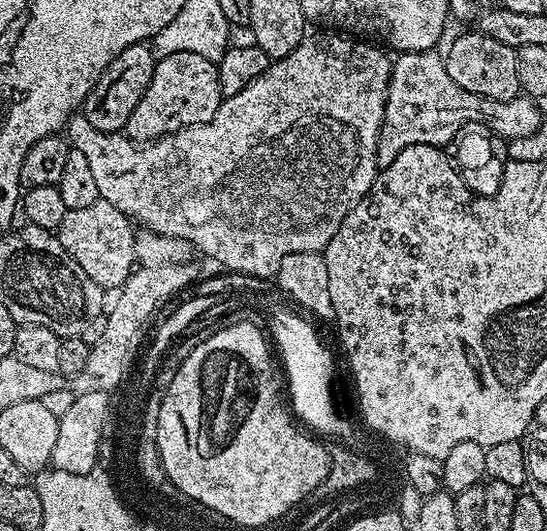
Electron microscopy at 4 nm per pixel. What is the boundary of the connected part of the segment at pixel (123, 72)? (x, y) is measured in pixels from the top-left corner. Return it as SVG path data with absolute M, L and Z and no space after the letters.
M147 42L122 49L85 97L82 113L86 121L99 131L123 132L126 121L130 121L130 113L134 113L134 105L142 101L142 93L146 93L146 85L150 85L150 77L154 77L157 58L155 50Z

